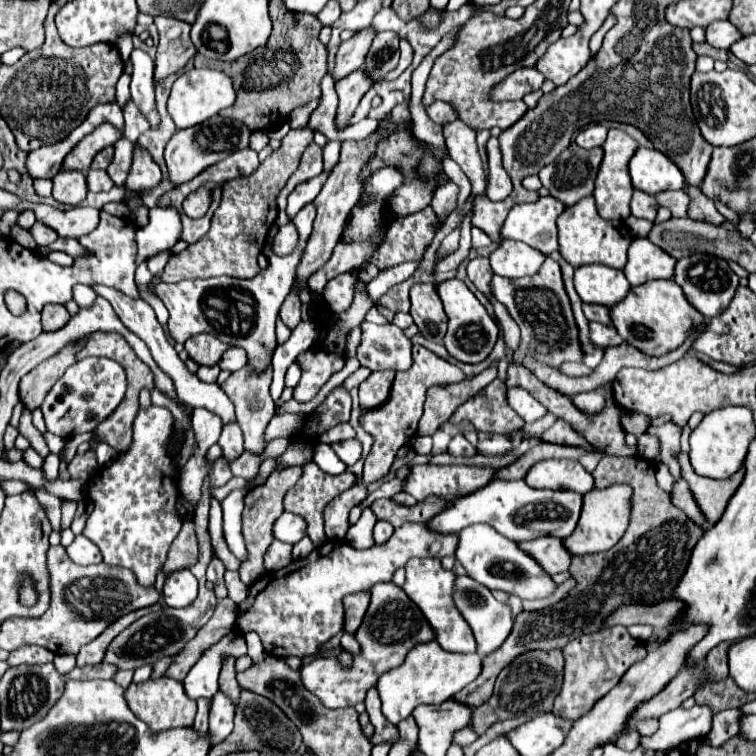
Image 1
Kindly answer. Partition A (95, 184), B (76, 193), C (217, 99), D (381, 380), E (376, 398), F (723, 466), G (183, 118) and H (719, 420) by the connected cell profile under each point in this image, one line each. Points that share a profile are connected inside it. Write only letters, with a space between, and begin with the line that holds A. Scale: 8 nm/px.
A
B
C G
D E
F H

